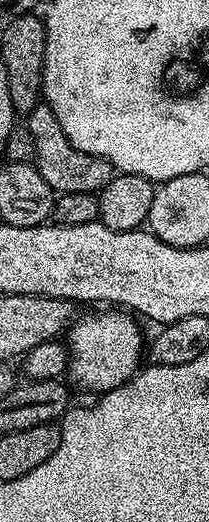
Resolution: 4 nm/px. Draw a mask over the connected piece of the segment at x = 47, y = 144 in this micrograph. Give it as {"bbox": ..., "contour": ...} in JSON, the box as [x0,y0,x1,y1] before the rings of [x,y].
{"bbox":[25,105,117,195],"contour":[[[46,105],[33,108],[30,115],[26,116],[25,125],[29,133],[33,133],[35,146],[35,168],[45,177],[52,191],[59,195],[65,193],[89,193],[90,195],[101,192],[109,181],[114,179],[117,172],[109,161],[96,155],[81,153],[81,149],[74,147],[65,137],[65,129],[61,129],[61,121],[53,113],[53,109]]]}

